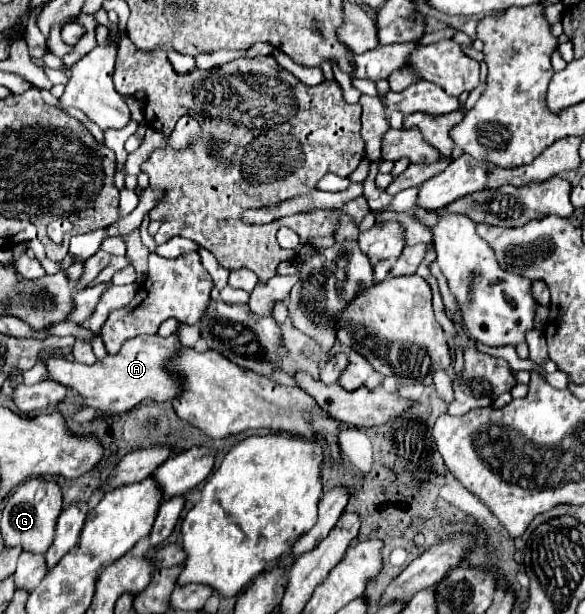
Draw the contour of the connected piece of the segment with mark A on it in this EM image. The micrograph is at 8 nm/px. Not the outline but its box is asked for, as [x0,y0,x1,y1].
[42,334,180,418]

